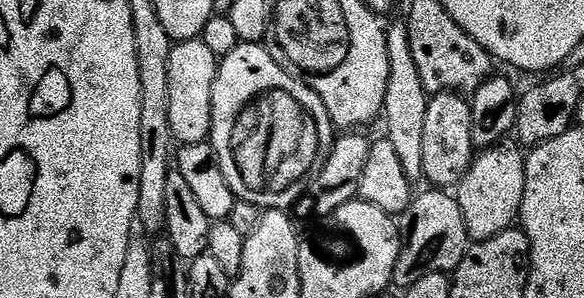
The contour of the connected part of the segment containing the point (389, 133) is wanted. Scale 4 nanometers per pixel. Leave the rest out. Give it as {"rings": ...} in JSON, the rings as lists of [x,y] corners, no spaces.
{"rings":[[[392,24],[386,29],[388,38],[388,56],[391,58],[391,78],[388,80],[387,96],[384,99],[382,112],[385,120],[385,138],[389,140],[398,153],[399,162],[409,181],[414,184],[424,179],[423,172],[423,131],[426,125],[429,94],[419,78],[418,67],[415,66],[411,54],[409,29],[404,24]]]}

